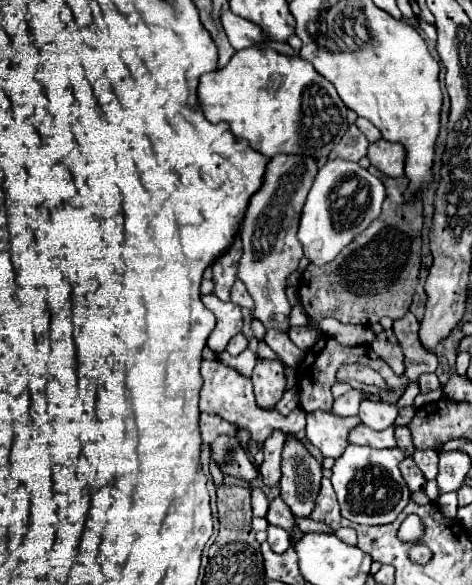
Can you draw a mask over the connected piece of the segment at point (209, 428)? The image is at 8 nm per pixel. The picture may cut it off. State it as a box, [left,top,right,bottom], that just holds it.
[200,413,236,447]

